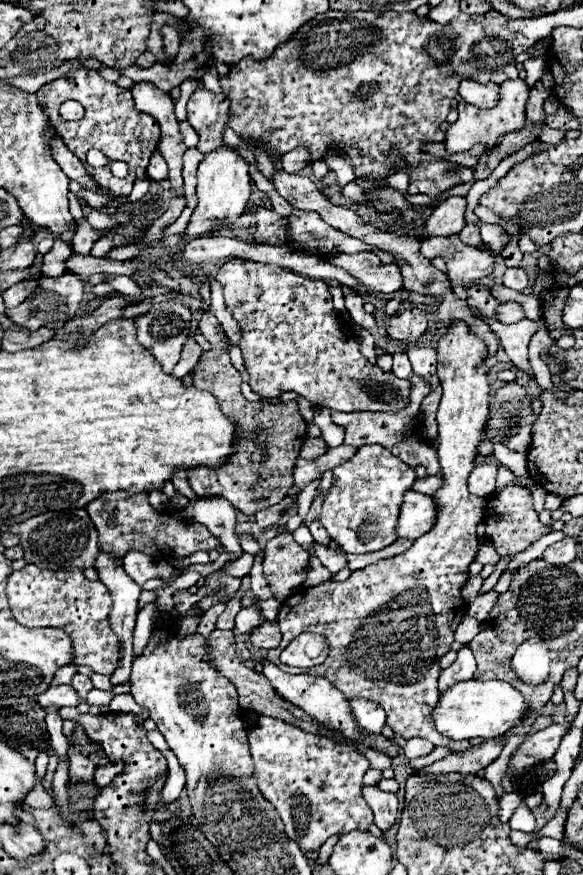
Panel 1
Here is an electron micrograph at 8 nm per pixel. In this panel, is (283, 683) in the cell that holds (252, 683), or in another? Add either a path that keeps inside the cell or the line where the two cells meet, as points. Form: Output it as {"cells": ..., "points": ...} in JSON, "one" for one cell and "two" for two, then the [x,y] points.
{"cells":"two","points":[[262,673],[267,677],[268,683],[271,683],[272,687],[276,690],[276,695],[282,696],[285,700],[288,700],[288,703],[298,707]]}

